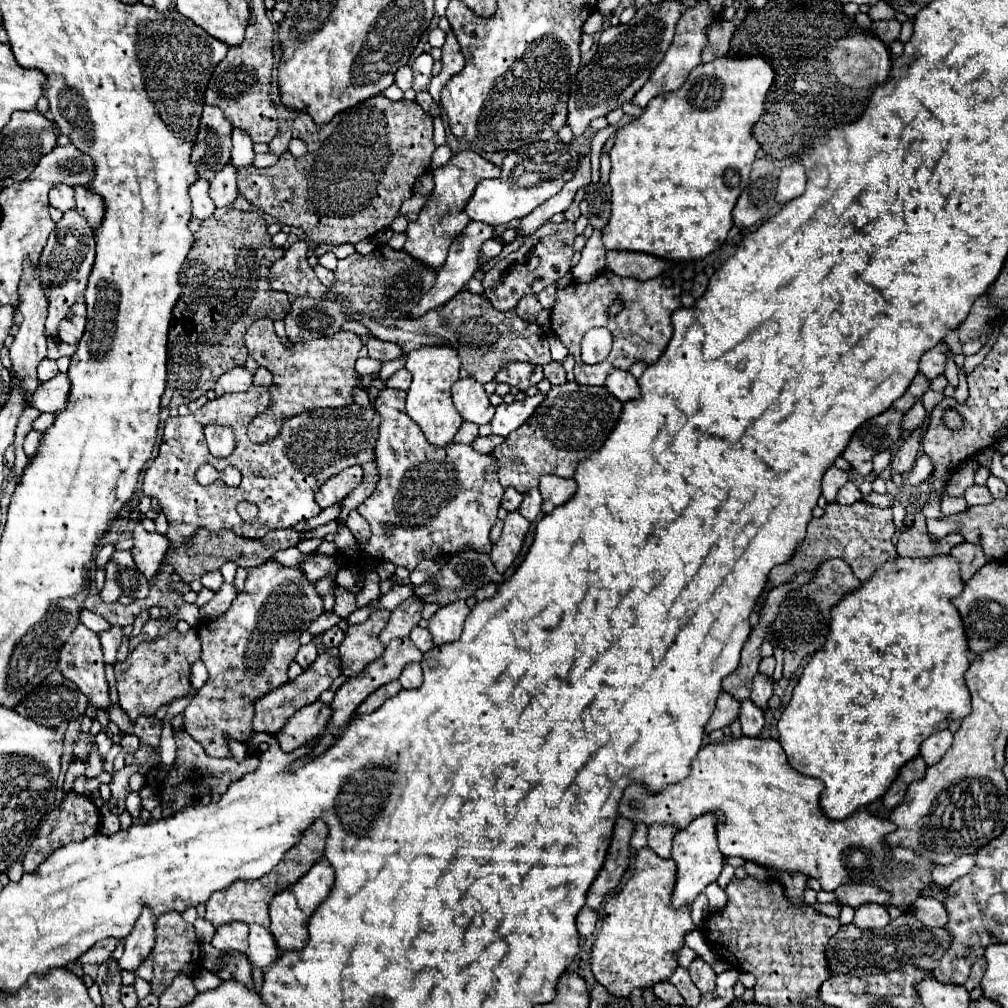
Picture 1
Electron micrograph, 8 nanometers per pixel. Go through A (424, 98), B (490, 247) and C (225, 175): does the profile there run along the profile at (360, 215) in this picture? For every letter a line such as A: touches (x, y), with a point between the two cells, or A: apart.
A: touches (423, 108)
B: apart
C: touches (236, 182)

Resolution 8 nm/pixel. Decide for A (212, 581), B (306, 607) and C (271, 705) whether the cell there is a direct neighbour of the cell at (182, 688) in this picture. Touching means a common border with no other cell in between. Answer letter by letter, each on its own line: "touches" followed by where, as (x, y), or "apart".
A: apart
B: touches (200, 643)
C: apart

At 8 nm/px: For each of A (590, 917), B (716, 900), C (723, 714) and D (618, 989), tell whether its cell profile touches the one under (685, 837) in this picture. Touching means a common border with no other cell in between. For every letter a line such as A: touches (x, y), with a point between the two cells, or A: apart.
A: apart
B: touches (707, 885)
C: apart
D: touches (672, 888)

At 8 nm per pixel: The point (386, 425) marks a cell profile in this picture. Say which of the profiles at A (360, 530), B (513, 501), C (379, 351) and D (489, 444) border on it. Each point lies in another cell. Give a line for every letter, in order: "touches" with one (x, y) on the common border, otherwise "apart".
A: touches (368, 524)
B: touches (502, 497)
C: apart
D: touches (478, 451)

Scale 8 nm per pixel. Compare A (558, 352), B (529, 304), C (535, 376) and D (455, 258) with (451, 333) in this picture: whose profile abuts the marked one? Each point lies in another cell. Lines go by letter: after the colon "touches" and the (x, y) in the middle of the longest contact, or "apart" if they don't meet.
A: touches (549, 347)
B: touches (523, 317)
C: touches (517, 360)
D: touches (437, 306)

